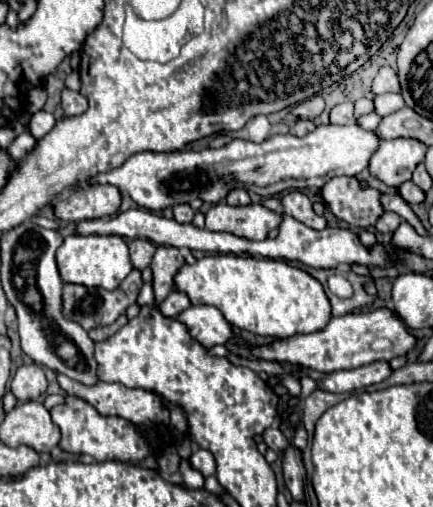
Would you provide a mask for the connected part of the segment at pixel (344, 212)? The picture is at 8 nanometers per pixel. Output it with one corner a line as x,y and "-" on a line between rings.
337,176
323,188
323,200
329,210
355,228
371,228
385,212
381,206
381,192
375,188
361,188
357,178

